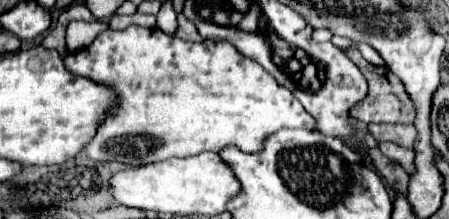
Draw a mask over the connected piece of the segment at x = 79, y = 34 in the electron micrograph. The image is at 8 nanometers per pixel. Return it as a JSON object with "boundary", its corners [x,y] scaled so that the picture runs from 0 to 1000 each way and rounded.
{"boundary":[[[156,100],[147,137],[147,210],[151,237],[183,228],[187,210],[200,210],[205,183],[241,128],[241,100]]]}

